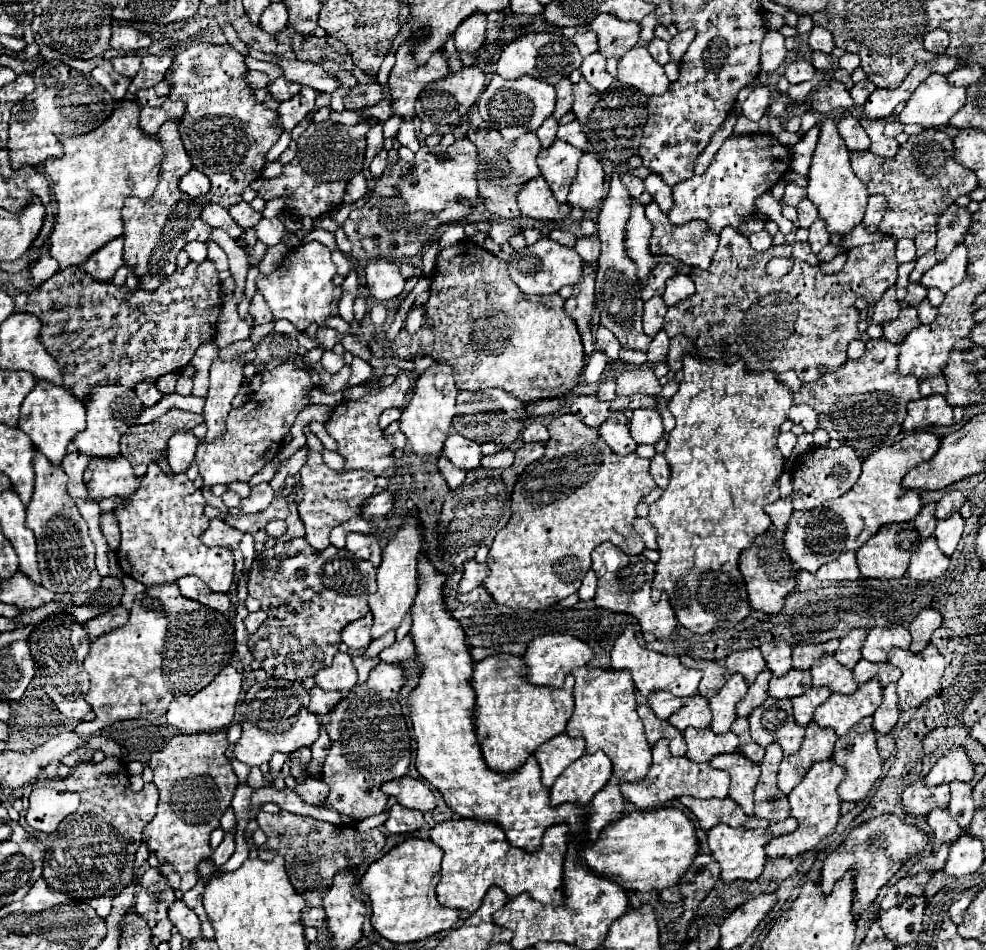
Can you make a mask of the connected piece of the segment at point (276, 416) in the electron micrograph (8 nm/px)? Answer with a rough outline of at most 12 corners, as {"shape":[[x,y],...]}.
{"shape":[[306,370],[264,372],[218,440],[200,442],[204,486],[250,482],[306,408]]}

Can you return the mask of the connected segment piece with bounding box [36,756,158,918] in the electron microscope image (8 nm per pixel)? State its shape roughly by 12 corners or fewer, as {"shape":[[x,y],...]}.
{"shape":[[80,762],[80,808],[46,846],[44,880],[102,918],[134,872],[158,790],[126,762]]}

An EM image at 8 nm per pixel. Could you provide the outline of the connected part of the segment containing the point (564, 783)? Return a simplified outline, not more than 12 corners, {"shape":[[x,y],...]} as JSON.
{"shape":[[584,754],[556,778],[550,804],[588,804],[612,762]]}

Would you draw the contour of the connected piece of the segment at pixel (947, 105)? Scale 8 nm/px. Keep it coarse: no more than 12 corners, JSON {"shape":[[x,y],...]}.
{"shape":[[930,74],[906,102],[900,124],[946,126],[966,88]]}

